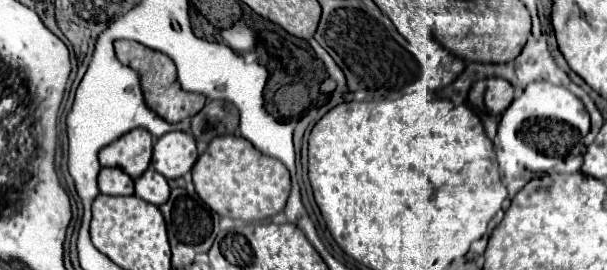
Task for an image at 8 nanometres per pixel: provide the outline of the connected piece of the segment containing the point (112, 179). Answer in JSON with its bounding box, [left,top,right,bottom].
[98,169,134,195]

